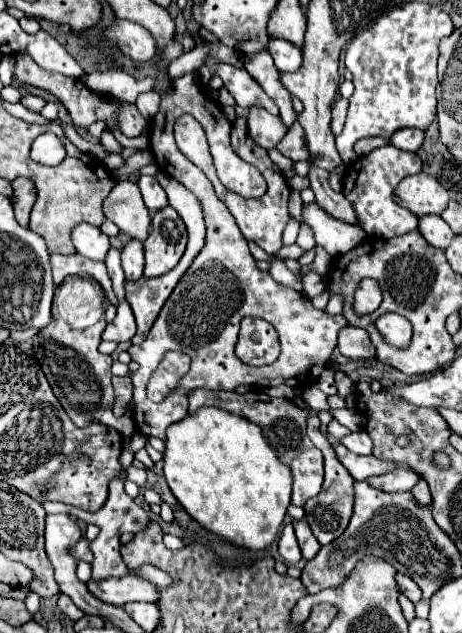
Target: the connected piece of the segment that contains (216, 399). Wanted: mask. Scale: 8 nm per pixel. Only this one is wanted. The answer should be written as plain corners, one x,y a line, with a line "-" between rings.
194,389
188,393
188,413
192,415
198,407
218,407
228,413
234,413
238,417
244,417
258,427
262,427
262,433
268,441
268,445
276,451
278,459
290,467
294,487
292,487
292,505
302,507
310,497
316,497
322,491
324,481
324,461
322,453
312,445
312,441
306,435
306,417
308,411
300,409
294,401
282,399
282,397
270,397
264,391
258,393
244,393
238,395
234,391
208,391
208,389

